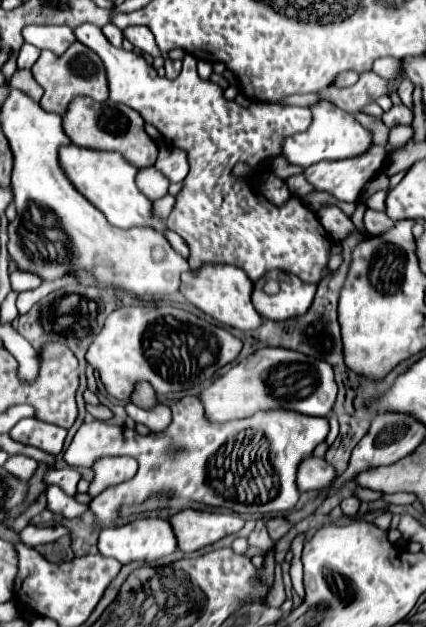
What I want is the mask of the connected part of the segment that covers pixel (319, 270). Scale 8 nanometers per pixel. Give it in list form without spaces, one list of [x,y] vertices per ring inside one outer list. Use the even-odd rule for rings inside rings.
[[[81,25],[75,29],[77,41],[91,47],[105,63],[107,79],[109,79],[109,101],[123,103],[135,109],[145,123],[159,129],[159,133],[177,149],[187,153],[189,175],[183,179],[183,189],[175,195],[173,211],[167,217],[167,227],[181,235],[191,249],[189,267],[197,269],[203,263],[229,263],[243,269],[251,281],[257,281],[271,269],[281,269],[297,275],[303,283],[319,283],[327,275],[327,263],[331,255],[331,241],[323,225],[317,221],[317,215],[311,207],[307,207],[297,195],[291,195],[283,205],[273,205],[265,199],[265,195],[257,193],[251,187],[251,179],[265,163],[267,157],[277,157],[281,153],[283,139],[301,133],[311,123],[311,111],[307,107],[283,107],[271,103],[253,101],[247,109],[239,107],[235,101],[227,101],[223,97],[223,89],[213,81],[201,79],[197,75],[197,59],[187,55],[183,59],[183,71],[177,79],[169,81],[167,77],[159,77],[157,71],[137,53],[113,47],[97,25]],[[237,163],[247,163],[251,173],[245,177],[235,177],[233,167]]]

